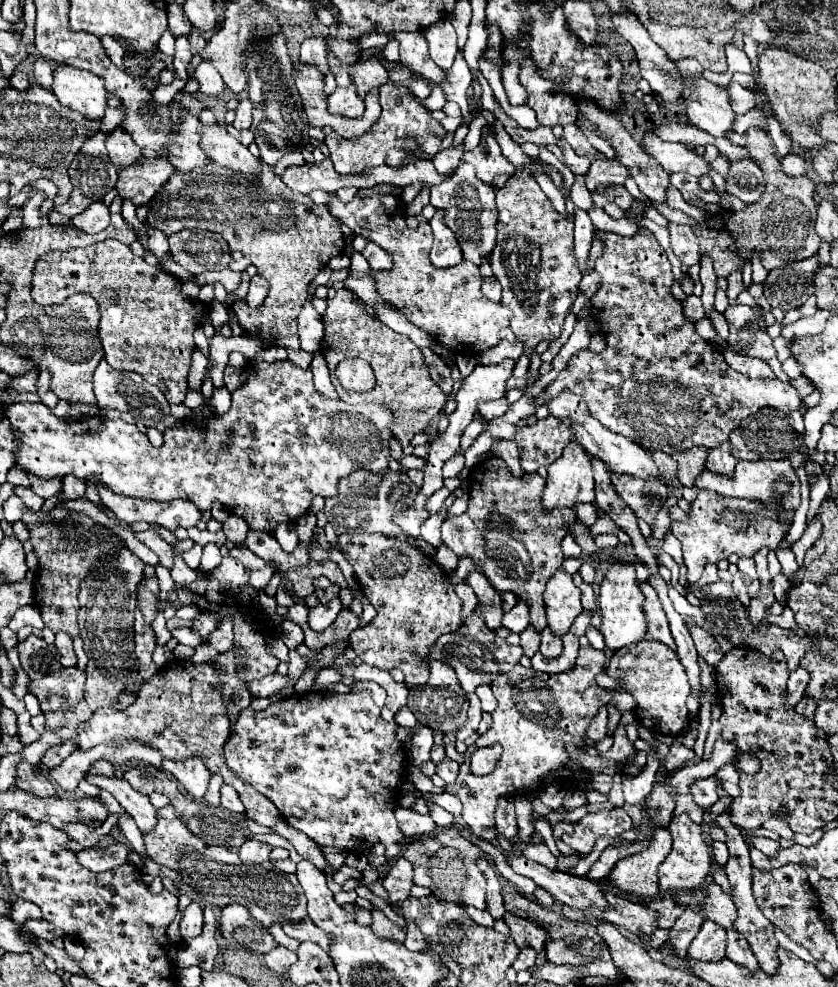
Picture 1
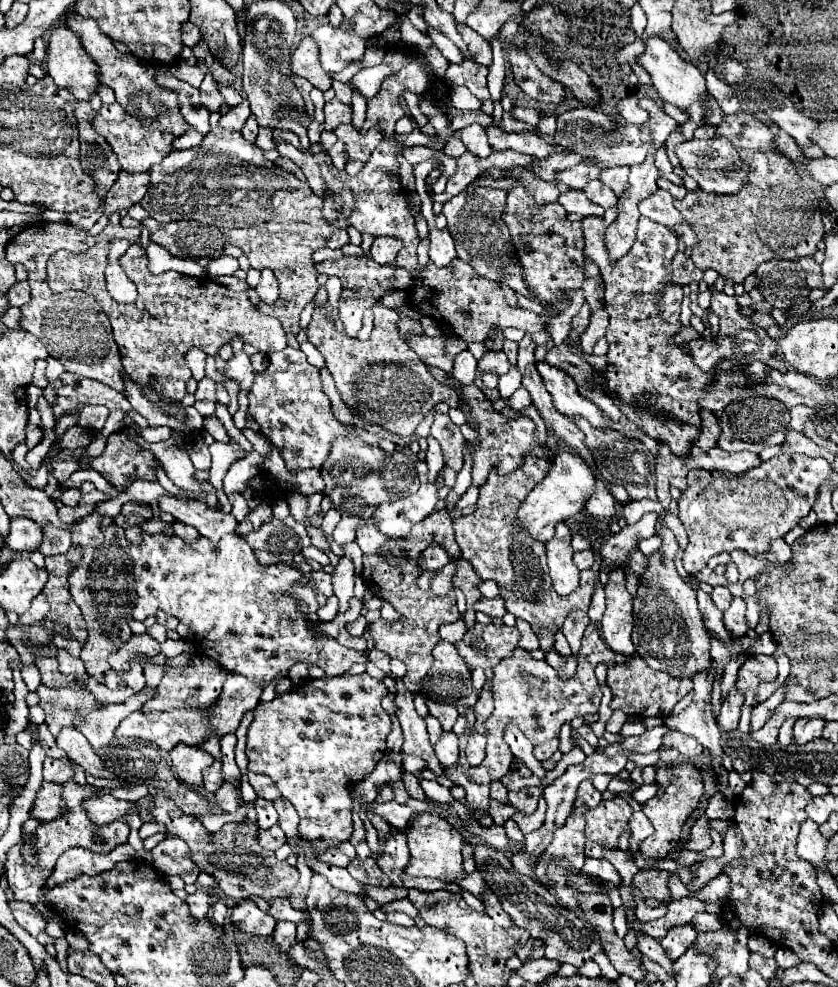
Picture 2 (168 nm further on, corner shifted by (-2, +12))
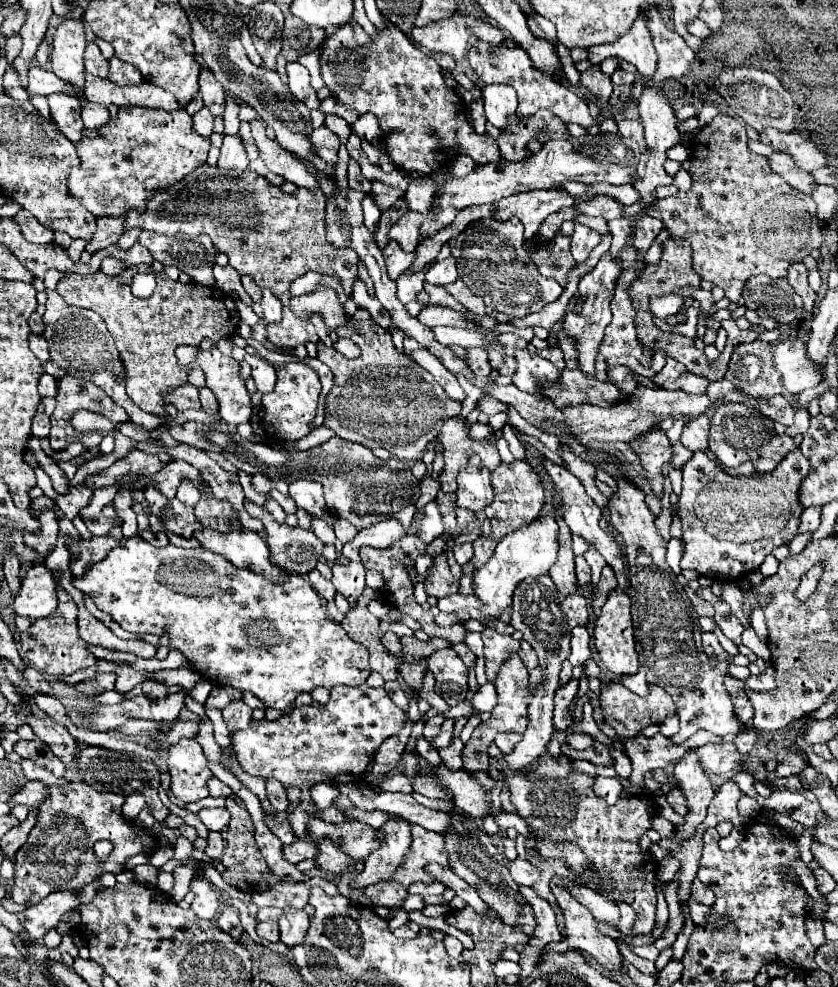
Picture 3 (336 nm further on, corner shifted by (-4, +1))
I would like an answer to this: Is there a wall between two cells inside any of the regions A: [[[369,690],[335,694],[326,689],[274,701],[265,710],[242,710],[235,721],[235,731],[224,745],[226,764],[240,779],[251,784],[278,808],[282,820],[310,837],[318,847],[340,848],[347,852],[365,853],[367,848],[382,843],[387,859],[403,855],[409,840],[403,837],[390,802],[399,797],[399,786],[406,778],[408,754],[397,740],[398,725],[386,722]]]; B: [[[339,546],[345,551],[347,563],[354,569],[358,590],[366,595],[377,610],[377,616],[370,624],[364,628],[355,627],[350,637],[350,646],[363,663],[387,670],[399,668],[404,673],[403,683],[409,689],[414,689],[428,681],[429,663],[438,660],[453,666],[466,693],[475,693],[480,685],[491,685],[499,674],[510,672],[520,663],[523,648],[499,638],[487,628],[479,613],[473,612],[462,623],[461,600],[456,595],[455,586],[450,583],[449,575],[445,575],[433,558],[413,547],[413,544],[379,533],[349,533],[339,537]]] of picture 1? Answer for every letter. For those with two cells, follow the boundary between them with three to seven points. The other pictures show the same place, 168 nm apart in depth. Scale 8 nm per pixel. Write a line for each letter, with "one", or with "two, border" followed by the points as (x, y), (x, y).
A: one
B: two, border (463, 625), (452, 632), (444, 633), (433, 644), (428, 654), (428, 663)

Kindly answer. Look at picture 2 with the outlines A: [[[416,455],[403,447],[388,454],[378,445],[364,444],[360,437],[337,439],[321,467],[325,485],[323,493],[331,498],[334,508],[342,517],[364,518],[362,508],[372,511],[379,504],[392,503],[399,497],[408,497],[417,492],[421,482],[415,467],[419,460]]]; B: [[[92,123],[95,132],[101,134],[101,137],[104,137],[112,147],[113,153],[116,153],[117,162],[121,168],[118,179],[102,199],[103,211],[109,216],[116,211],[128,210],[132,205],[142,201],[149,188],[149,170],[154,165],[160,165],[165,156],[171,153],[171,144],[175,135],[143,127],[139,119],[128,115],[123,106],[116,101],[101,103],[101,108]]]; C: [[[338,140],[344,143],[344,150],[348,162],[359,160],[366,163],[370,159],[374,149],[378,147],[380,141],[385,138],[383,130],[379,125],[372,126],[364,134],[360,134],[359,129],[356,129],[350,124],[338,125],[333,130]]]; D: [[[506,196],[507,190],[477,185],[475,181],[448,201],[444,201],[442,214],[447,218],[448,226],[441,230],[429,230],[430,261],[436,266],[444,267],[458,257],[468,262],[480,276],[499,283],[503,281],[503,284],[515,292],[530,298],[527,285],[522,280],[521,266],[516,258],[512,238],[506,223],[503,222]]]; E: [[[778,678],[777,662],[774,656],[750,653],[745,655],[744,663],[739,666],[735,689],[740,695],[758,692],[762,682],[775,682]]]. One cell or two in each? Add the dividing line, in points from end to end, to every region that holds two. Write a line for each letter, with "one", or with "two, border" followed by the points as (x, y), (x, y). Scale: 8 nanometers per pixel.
A: one
B: two, border (121, 170), (129, 172), (148, 171)
C: one
D: two, border (447, 227), (453, 242), (457, 256)
E: one

